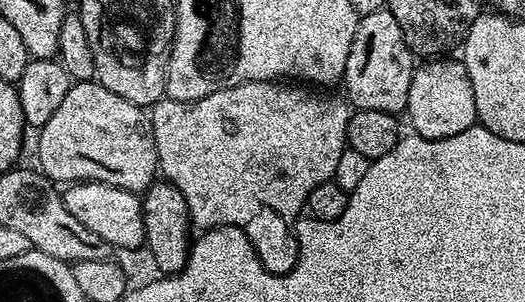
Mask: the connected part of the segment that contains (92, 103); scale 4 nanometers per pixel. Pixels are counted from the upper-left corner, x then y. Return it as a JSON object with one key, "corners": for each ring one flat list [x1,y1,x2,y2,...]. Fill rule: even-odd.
{"corners":[[95,79,73,83,37,137,39,172,53,183,101,181,140,195,157,180,156,144,149,114,122,95,106,91]]}

